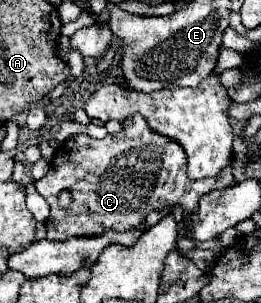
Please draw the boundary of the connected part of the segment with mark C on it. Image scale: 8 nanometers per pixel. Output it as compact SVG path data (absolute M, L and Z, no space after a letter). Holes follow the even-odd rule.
M141 115L123 121L123 129L103 139L89 135L75 135L63 141L51 163L49 173L35 181L37 191L47 199L51 213L47 217L47 239L65 241L71 237L99 235L107 229L131 231L145 221L151 211L163 207L183 207L187 213L195 213L199 199L213 191L235 185L231 165L217 179L191 181L185 175L187 157L177 141L153 133ZM67 189L71 193L71 205L61 207L59 195Z

